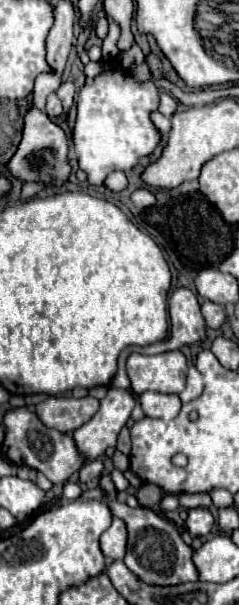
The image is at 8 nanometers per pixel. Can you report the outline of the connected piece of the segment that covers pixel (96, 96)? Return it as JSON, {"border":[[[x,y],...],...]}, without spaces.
{"border":[[[110,60],[108,68],[98,74],[98,78],[84,82],[84,86],[78,92],[78,116],[76,116],[76,134],[72,132],[72,140],[76,142],[76,158],[80,168],[88,174],[88,182],[94,186],[102,186],[106,176],[112,170],[132,170],[140,158],[150,156],[156,146],[160,144],[160,132],[150,120],[150,114],[158,110],[160,102],[160,90],[154,86],[154,82],[138,82],[128,68],[118,64],[118,60]]]}

